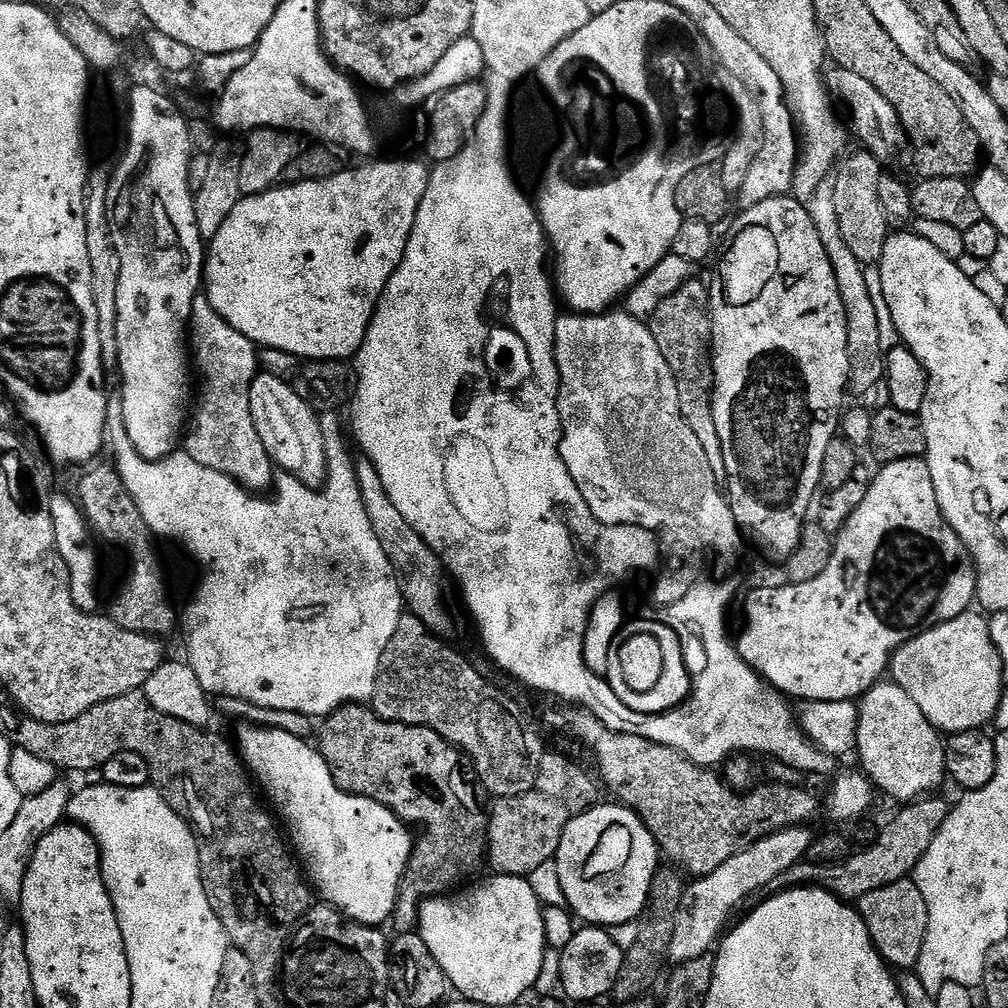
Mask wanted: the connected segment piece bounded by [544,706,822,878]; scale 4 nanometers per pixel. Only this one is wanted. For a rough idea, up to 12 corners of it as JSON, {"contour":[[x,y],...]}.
{"contour":[[592,712],[544,716],[689,877],[822,808],[719,771]]}

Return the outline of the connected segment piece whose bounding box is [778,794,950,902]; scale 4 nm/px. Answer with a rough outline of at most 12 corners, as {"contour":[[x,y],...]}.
{"contour":[[905,803],[840,864],[795,864],[781,889],[819,886],[859,902],[909,879],[950,804]]}

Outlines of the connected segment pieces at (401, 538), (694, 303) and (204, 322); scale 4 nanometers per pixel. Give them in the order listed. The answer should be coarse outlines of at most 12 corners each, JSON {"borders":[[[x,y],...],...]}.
{"borders":[[[367,458],[355,461],[407,611],[431,632],[452,620],[440,557],[388,503]],[[688,280],[647,325],[702,450],[719,457],[709,285]],[[200,294],[188,456],[253,493],[274,465],[250,386],[257,345]]]}

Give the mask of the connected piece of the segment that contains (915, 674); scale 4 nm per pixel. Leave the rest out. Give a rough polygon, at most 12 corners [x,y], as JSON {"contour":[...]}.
{"contour":[[979,611],[890,659],[944,734],[983,729],[1006,673]]}

